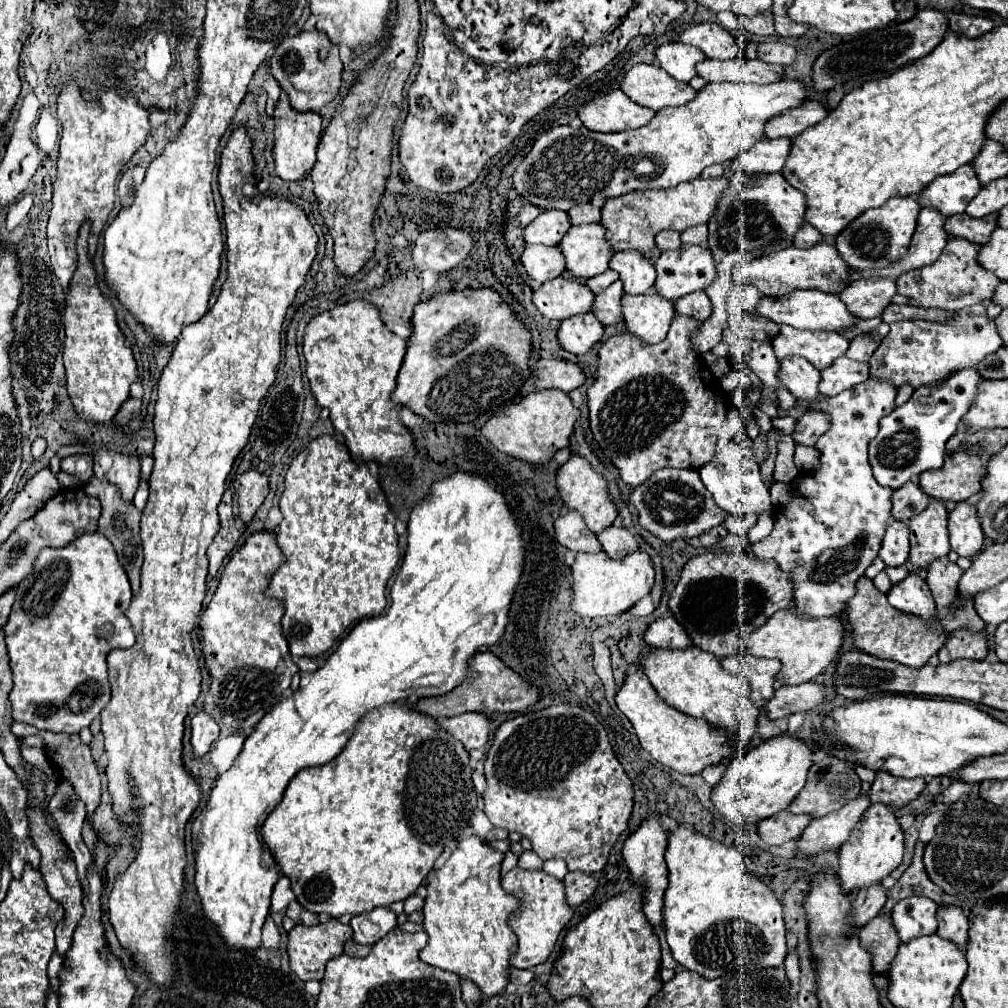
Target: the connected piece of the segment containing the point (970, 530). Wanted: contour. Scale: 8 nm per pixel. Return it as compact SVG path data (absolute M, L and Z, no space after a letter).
M959 502L955 510L949 512L949 544L951 548L965 558L973 558L983 550L983 532L977 520L975 506Z

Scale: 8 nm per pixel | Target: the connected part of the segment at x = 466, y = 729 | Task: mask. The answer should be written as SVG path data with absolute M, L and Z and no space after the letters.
M465 712L453 718L437 720L441 728L445 728L455 740L459 740L465 750L485 748L489 742L489 718L479 712Z

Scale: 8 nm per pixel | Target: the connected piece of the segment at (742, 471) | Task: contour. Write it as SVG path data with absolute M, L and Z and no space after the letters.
M745 438L739 444L735 440L729 440L723 448L719 448L719 452L715 454L715 458L711 462L707 462L705 466L699 468L701 480L703 480L705 488L713 494L715 504L719 508L723 508L727 514L733 514L739 518L745 518L749 514L763 514L773 508L771 498L769 498L769 488L763 484L759 466L751 458L751 454L753 454L751 444L753 444L751 438Z

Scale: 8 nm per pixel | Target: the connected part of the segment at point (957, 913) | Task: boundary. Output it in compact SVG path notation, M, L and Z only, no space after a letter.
M939 908L937 912L937 920L939 920L939 930L937 934L953 944L957 944L961 950L965 948L967 944L967 930L969 930L969 924L967 924L967 916L961 908Z

